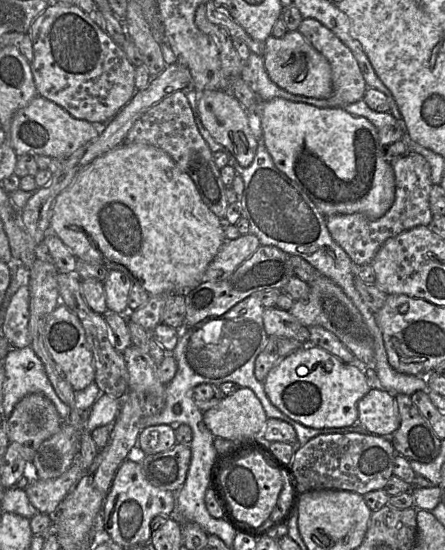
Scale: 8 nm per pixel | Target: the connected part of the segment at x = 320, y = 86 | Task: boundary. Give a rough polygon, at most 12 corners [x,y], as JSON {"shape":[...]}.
{"shape":[[296,31],[269,36],[269,79],[304,97],[333,92],[326,58]]}

